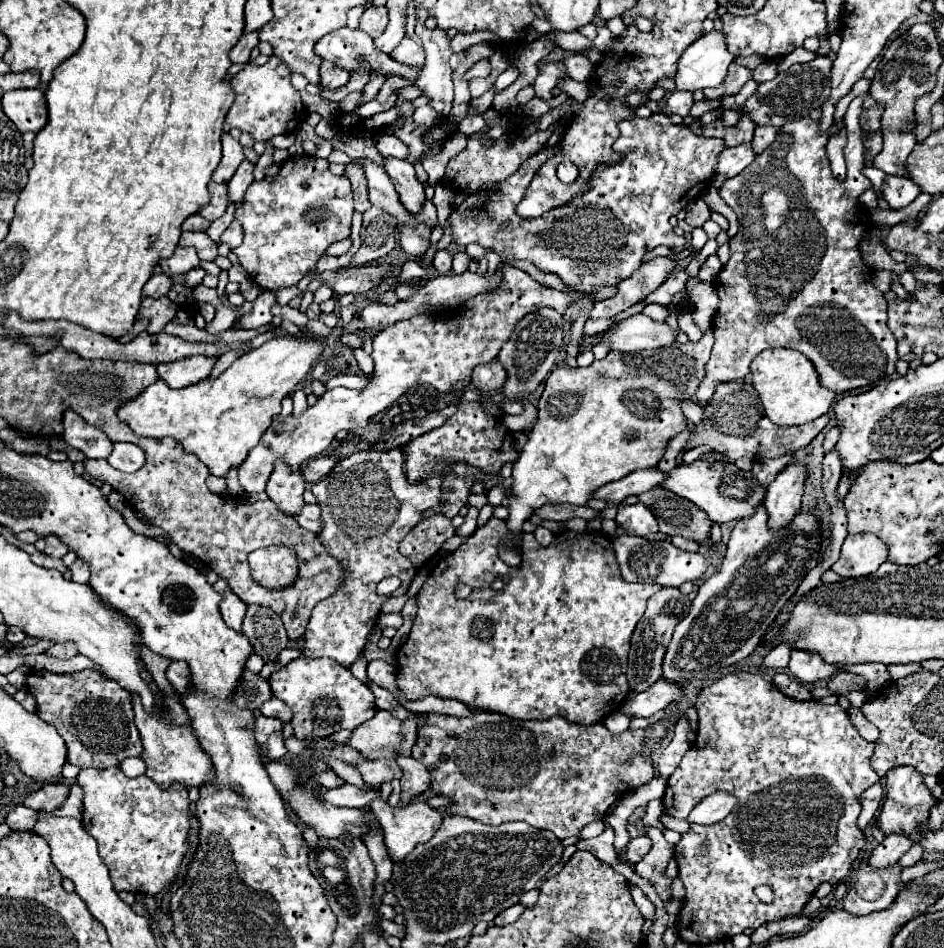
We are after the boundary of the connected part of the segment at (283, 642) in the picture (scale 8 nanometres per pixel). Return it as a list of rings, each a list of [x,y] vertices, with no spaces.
[[[248,605],[242,633],[248,635],[254,653],[260,655],[264,663],[276,661],[280,651],[288,645],[288,635],[284,631],[280,617],[272,613],[268,607]]]

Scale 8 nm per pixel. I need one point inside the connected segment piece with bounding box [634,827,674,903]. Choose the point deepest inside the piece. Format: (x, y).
(652, 867)

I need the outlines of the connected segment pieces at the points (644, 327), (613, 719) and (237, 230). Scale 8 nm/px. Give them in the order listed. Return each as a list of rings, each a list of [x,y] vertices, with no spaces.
[[[642,313],[632,315],[620,321],[616,327],[600,335],[590,335],[580,339],[580,351],[584,347],[594,347],[602,341],[608,341],[610,351],[636,353],[642,349],[658,349],[674,343],[674,329],[664,321],[654,321]]]
[[[616,711],[616,713],[612,713],[610,717],[604,719],[604,725],[616,735],[616,733],[626,731],[628,725],[630,725],[630,721],[632,721],[632,715],[624,715],[622,711]]]
[[[234,219],[232,223],[230,223],[230,227],[224,231],[224,235],[222,235],[222,243],[226,243],[226,245],[230,245],[232,249],[234,247],[238,247],[240,243],[242,243],[242,239],[244,239],[244,231],[242,231],[242,225]]]

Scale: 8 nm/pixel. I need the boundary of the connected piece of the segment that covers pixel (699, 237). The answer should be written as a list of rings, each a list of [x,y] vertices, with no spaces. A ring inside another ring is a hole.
[[[698,227],[698,229],[692,229],[692,241],[690,241],[690,251],[700,251],[702,247],[704,247],[704,243],[708,241],[708,235],[704,233],[704,229],[702,227]]]

